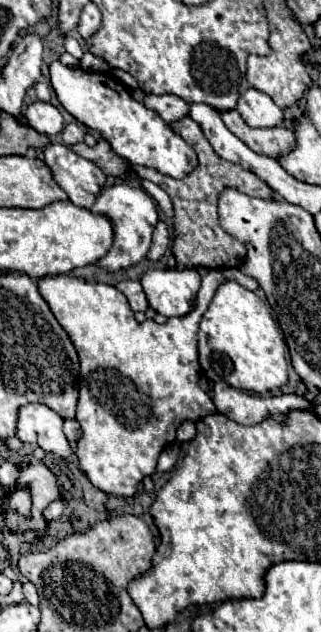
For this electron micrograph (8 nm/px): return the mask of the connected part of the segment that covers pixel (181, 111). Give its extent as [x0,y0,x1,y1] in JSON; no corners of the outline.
[132,89,190,123]

